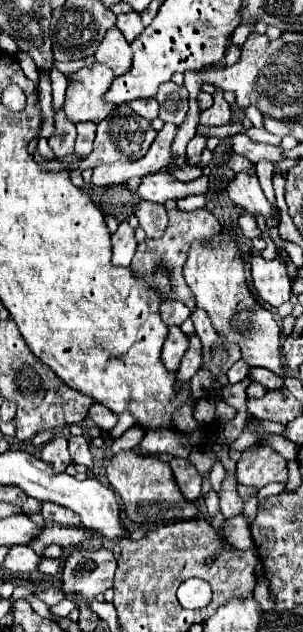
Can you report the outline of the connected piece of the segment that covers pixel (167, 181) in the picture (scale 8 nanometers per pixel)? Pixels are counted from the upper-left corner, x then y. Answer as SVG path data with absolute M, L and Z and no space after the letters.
M159 171L159 173L143 177L141 185L137 187L137 195L141 199L153 201L153 203L165 203L169 199L181 199L187 195L207 193L207 187L209 187L209 179L205 175L201 175L199 179L193 179L189 183L183 183L175 177L171 177L167 171Z

